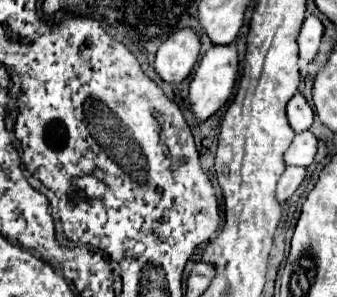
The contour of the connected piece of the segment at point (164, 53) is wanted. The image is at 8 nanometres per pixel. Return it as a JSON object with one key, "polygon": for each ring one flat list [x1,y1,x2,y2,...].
{"polygon":[[184,27,172,33,156,53,156,73,168,83,184,81,198,61,200,47,202,43,196,29]]}

